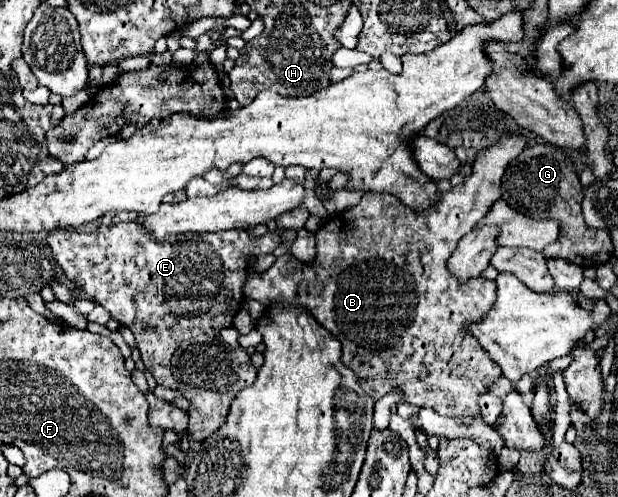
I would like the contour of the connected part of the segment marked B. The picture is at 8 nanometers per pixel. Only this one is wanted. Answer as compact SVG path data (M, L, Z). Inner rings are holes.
M516 132L502 134L494 146L476 154L472 174L464 178L464 184L454 186L448 192L438 192L438 200L422 212L406 206L394 194L368 192L358 206L334 216L316 232L316 258L312 264L304 264L292 254L284 254L276 258L270 270L248 274L244 296L254 298L264 306L270 302L292 302L308 308L314 318L340 340L342 364L358 376L360 386L372 398L382 398L394 386L400 386L410 404L434 408L442 416L468 420L470 414L480 410L478 396L486 392L486 384L502 374L500 366L488 358L478 338L468 332L472 324L492 310L496 302L496 284L484 276L470 280L470 284L458 284L446 270L446 260L456 250L458 240L472 232L486 210L500 198L500 180L508 164L526 146L526 136Z

